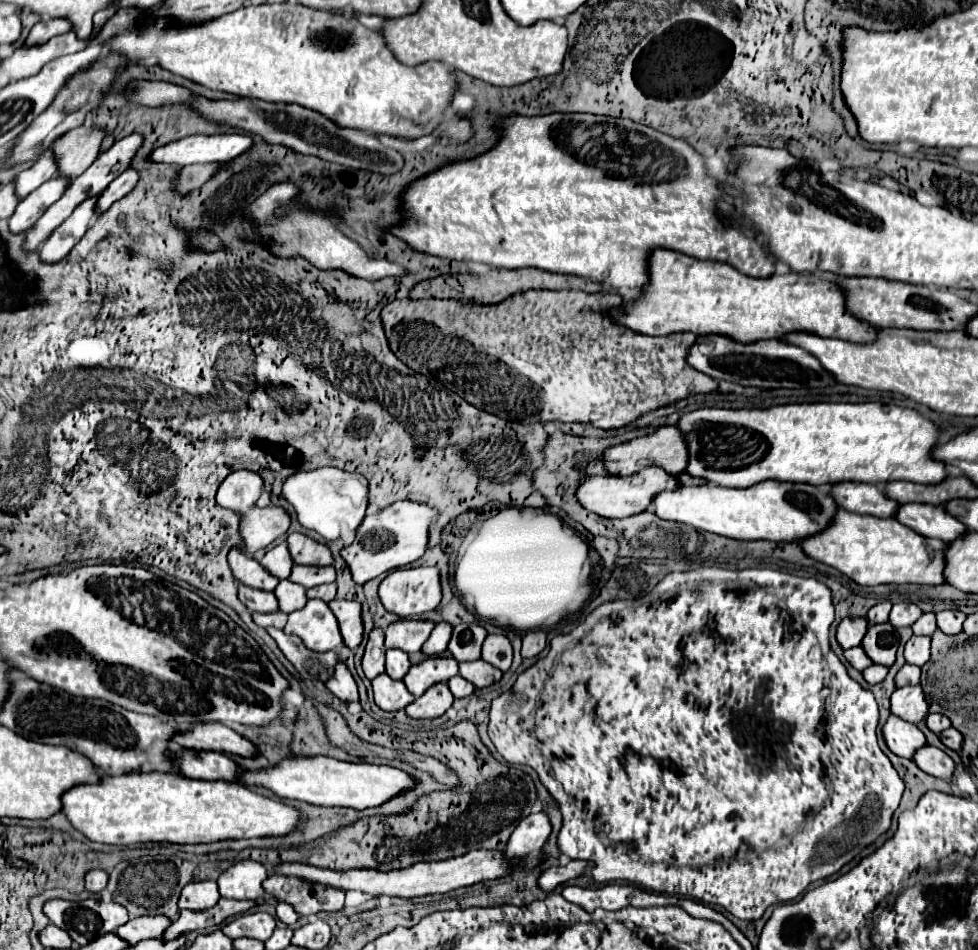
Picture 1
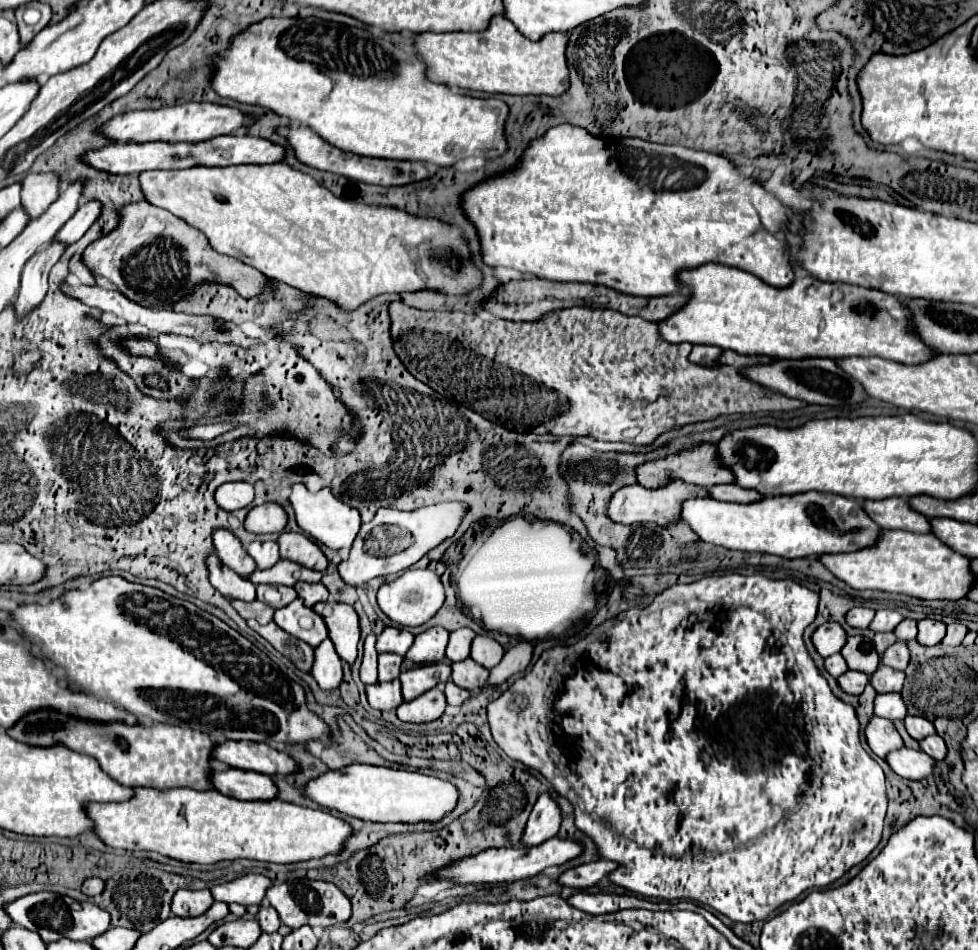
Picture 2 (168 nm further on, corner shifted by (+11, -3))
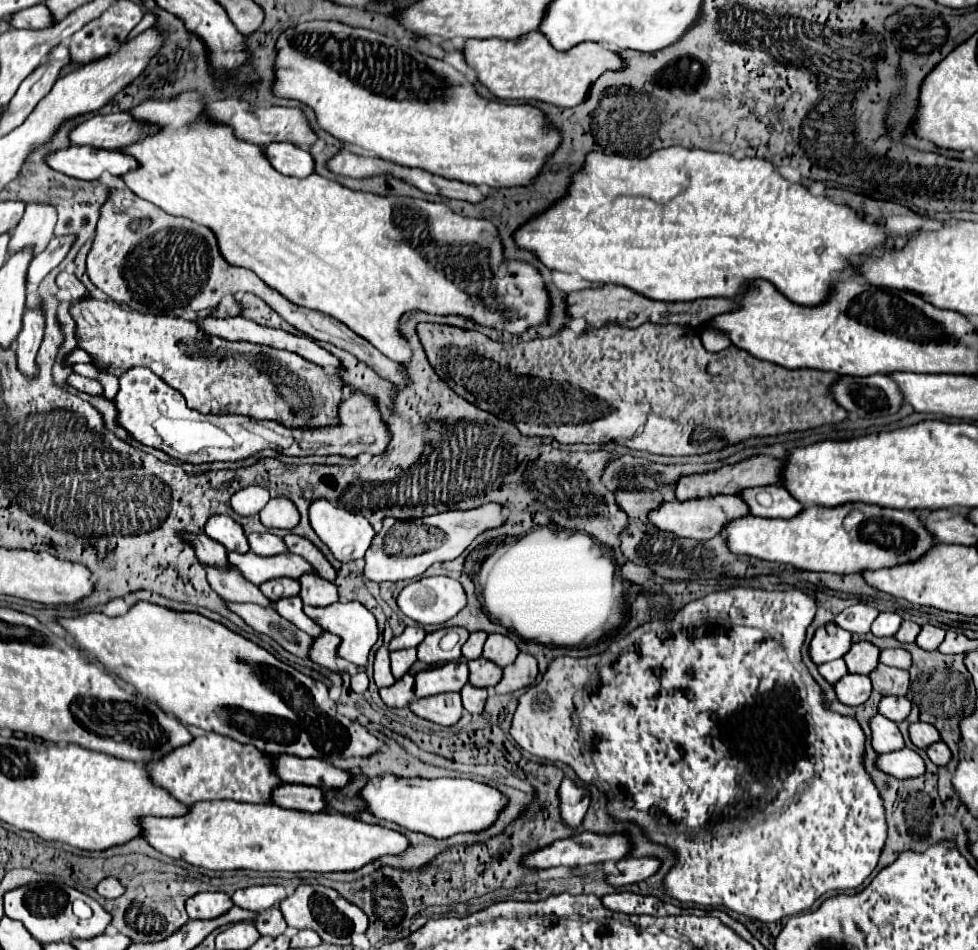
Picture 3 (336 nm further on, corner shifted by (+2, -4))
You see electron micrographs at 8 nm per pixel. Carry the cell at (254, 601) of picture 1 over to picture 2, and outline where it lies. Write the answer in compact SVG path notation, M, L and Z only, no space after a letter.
M210 554L206 558L206 568L208 568L208 578L210 584L220 590L226 598L238 598L244 602L256 600L256 586L244 578L240 578L234 570L224 566L216 554Z

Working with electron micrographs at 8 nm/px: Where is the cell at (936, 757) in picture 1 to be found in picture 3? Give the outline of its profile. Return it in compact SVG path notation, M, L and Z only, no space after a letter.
M901 749L901 751L895 751L895 753L885 753L885 755L879 755L877 759L877 765L897 777L897 779L909 779L909 777L921 777L925 773L925 763L923 759L913 751L913 749Z

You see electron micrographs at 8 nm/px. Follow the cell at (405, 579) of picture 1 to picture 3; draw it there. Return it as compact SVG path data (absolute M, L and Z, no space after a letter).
M423 577L401 589L397 607L419 625L441 625L465 607L465 591L457 579Z

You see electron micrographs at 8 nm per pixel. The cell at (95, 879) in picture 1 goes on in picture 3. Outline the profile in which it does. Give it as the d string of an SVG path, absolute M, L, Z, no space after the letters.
M105 877L103 881L99 881L99 885L97 885L97 893L101 895L101 897L105 897L105 899L117 899L119 895L123 895L123 885L117 881L117 879L113 879L113 877Z

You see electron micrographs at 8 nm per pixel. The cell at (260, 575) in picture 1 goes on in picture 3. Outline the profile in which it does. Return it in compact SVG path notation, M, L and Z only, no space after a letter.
M215 515L205 525L205 535L219 541L227 551L249 553L249 543L243 527L227 515Z

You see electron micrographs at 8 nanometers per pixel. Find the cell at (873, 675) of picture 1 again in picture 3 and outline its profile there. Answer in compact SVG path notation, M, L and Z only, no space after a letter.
M847 673L843 679L835 683L835 691L841 703L845 705L861 705L871 695L871 681L865 675Z

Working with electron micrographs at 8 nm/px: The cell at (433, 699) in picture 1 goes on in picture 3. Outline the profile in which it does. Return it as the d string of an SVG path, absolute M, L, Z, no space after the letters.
M441 693L431 695L423 699L415 699L409 709L427 721L439 723L439 725L455 725L461 719L461 695L459 693Z

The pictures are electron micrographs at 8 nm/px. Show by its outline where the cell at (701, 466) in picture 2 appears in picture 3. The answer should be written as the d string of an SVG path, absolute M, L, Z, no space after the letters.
M755 455L741 459L735 465L725 465L719 471L709 471L709 473L693 473L693 475L683 475L675 483L675 497L681 499L695 499L695 497L705 497L705 495L717 495L717 493L733 493L737 495L741 489L747 487L759 487L759 485L773 485L779 483L779 469L781 461L765 455Z

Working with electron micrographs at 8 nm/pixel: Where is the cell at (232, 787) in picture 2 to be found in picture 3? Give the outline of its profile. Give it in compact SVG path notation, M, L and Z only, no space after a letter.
M283 783L273 789L271 803L283 809L297 809L297 811L309 811L309 813L317 813L325 809L323 791L319 787L309 787L309 785Z

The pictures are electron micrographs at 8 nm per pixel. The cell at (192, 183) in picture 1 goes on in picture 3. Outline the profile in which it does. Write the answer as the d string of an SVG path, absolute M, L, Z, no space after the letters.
M183 93L181 97L173 99L173 101L145 101L139 107L131 109L129 113L135 119L143 119L143 121L153 121L159 123L163 129L157 135L151 135L149 139L143 139L141 143L135 143L127 149L123 149L125 153L133 155L139 161L139 169L137 171L129 171L127 175L123 175L125 185L139 195L141 199L147 199L151 203L155 203L157 207L161 207L163 211L171 213L171 215L179 215L179 217L189 217L191 221L209 227L217 241L219 241L219 249L221 255L237 267L247 267L251 271L255 271L269 287L275 287L281 295L285 295L287 299L291 299L293 303L307 307L307 309L315 309L321 311L325 315L335 317L337 321L345 323L351 331L355 331L357 335L361 335L363 339L367 339L371 345L375 345L383 355L387 355L389 359L397 361L397 363L405 363L411 357L411 351L407 347L407 343L401 339L401 335L397 333L397 321L405 311L427 311L427 313L437 313L437 315L449 315L449 313L457 313L457 315L465 315L475 319L481 325L487 327L495 327L495 329L503 329L509 333L523 333L533 325L539 325L547 319L547 311L549 311L549 297L543 289L543 279L539 275L539 271L527 263L521 261L505 261L501 255L501 241L497 235L497 229L493 227L493 223L485 221L485 219L469 219L469 217L461 217L457 213L453 213L449 207L445 207L443 203L429 203L423 199L413 199L413 197L381 197L381 195L373 195L373 193L361 193L361 191L351 191L345 189L343 185L339 185L337 181L325 179L317 173L297 179L297 177L287 177L277 173L269 161L263 155L263 149L245 141L239 141L233 135L231 127L225 125L211 125L205 117L203 117L203 107L205 103L201 101L201 97L197 93Z

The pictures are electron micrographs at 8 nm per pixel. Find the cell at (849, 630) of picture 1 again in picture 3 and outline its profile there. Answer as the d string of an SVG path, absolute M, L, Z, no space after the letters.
M835 623L823 625L815 631L815 637L811 641L811 659L815 665L821 665L825 661L833 661L843 657L851 649L851 633L841 629Z

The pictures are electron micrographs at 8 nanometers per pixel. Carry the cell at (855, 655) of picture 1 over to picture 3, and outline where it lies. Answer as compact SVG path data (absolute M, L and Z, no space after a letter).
M835 659L835 661L829 661L829 663L823 663L819 665L819 673L829 681L829 683L837 683L843 675L847 675L847 665L843 659Z

